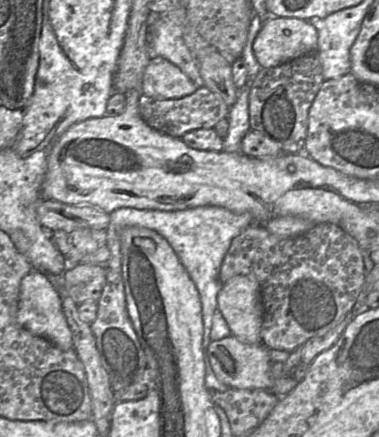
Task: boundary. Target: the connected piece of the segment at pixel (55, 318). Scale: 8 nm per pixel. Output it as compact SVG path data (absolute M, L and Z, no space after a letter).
M32 271L21 281L17 321L32 334L47 338L60 349L73 349L72 332L63 312L61 295L55 284L41 271Z

